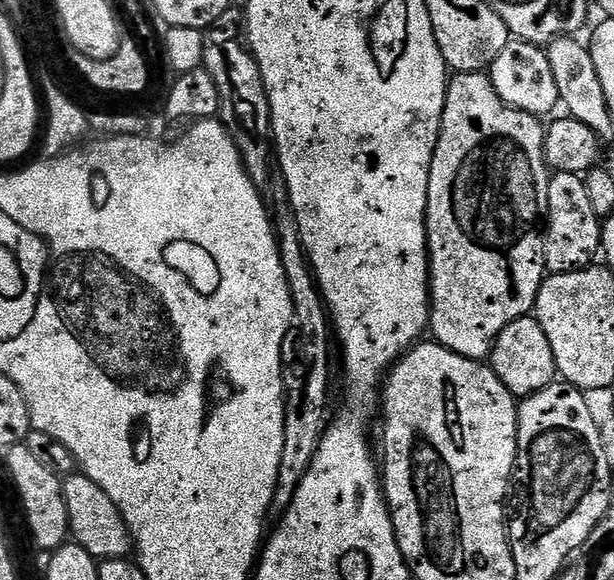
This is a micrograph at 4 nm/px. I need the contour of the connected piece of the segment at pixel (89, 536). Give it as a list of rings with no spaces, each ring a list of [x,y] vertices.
[[[82,473],[66,476],[62,480],[62,485],[70,538],[80,547],[84,547],[97,561],[130,556],[133,551],[131,532],[127,530],[117,505],[109,501],[109,493],[105,493],[101,485],[97,485],[89,476]]]

